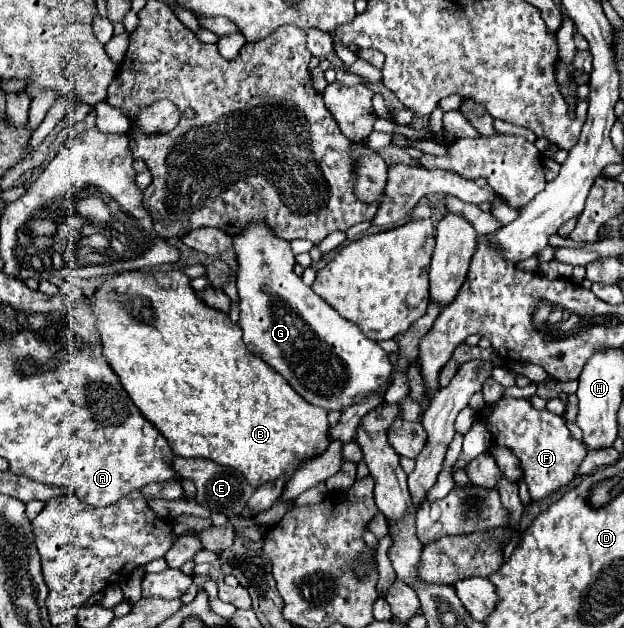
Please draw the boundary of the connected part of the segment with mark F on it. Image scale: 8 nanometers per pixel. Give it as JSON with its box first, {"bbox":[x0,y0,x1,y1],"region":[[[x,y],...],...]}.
{"bbox":[479,396,587,500],"region":[[[501,396],[501,400],[479,412],[479,420],[485,424],[493,446],[505,446],[521,460],[523,478],[533,500],[543,500],[551,492],[565,488],[575,478],[581,460],[587,456],[585,444],[571,436],[561,416],[551,414],[549,410],[535,410],[529,400]]]}

